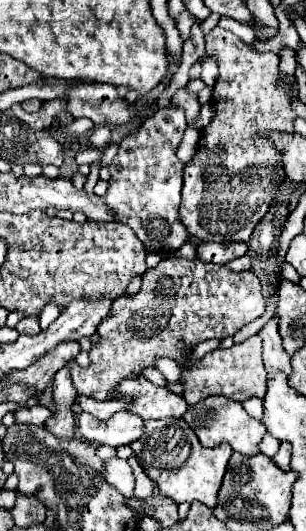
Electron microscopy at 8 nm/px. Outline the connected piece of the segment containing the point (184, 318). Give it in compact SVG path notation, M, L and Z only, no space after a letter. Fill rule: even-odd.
M163 259L157 267L149 269L143 275L143 285L137 295L115 299L111 317L107 317L107 321L103 321L103 325L99 325L97 329L99 343L91 349L91 365L79 367L75 360L66 364L73 377L73 385L77 389L77 397L95 397L99 401L119 399L119 383L129 377L139 377L147 367L155 367L157 357L171 357L179 361L197 343L235 335L241 327L255 321L263 313L265 299L261 295L261 283L253 271L235 273L227 265L205 263L201 259Z

